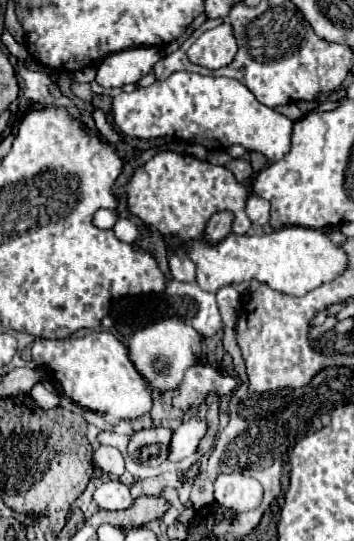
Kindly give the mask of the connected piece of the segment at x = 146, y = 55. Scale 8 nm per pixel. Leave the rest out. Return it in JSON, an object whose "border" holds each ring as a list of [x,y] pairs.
{"border":[[[130,48],[110,54],[96,74],[96,82],[104,88],[120,88],[124,84],[134,84],[144,78],[152,66],[162,58],[162,50],[150,48]]]}

